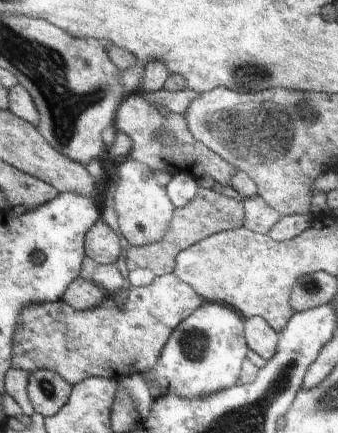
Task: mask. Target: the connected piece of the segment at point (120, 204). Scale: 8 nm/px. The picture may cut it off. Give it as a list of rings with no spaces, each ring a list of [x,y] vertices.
[[[128,157],[121,165],[117,165],[117,181],[114,182],[115,211],[121,235],[129,245],[137,247],[161,241],[173,219],[175,207],[166,189],[155,181],[154,171]]]

